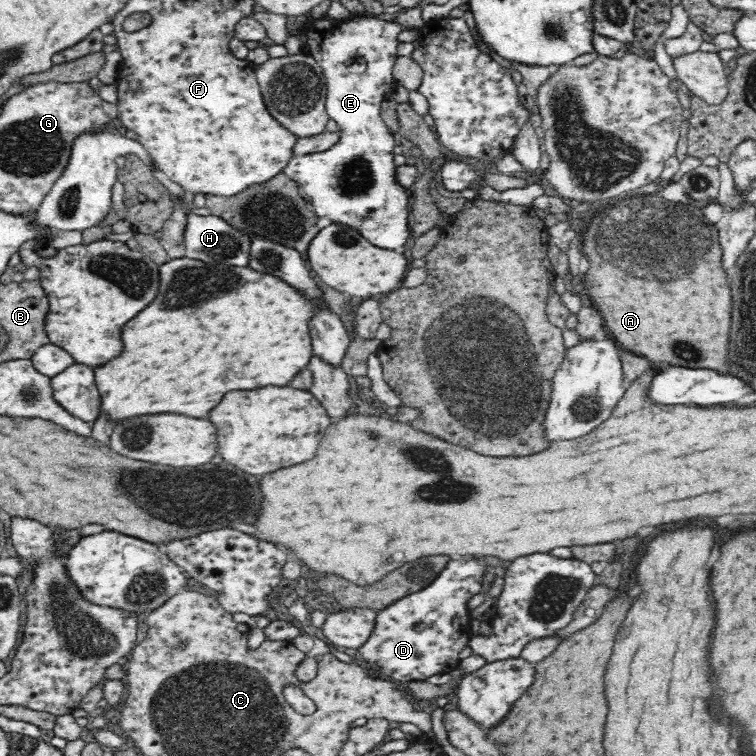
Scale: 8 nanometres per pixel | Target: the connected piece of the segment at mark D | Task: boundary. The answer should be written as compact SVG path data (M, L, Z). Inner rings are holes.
M458 558L447 561L438 576L418 592L380 611L377 628L366 644L358 649L363 663L376 667L394 681L427 680L430 676L449 674L459 667L459 654L474 636L474 622L468 602L484 590L486 572L500 558ZM422 626L424 630L416 630Z

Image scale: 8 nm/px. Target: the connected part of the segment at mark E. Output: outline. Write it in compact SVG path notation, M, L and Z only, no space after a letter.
M327 17L310 19L305 29L298 30L311 36L307 53L321 66L327 86L325 109L338 123L341 137L338 144L322 152L295 155L283 173L299 185L316 215L353 228L380 248L404 247L412 231L409 216L413 205L406 192L410 188L398 181L394 163L397 140L380 117L380 104L391 98L398 82L393 68L399 57L397 36L404 29L398 23L376 17L343 21Z

